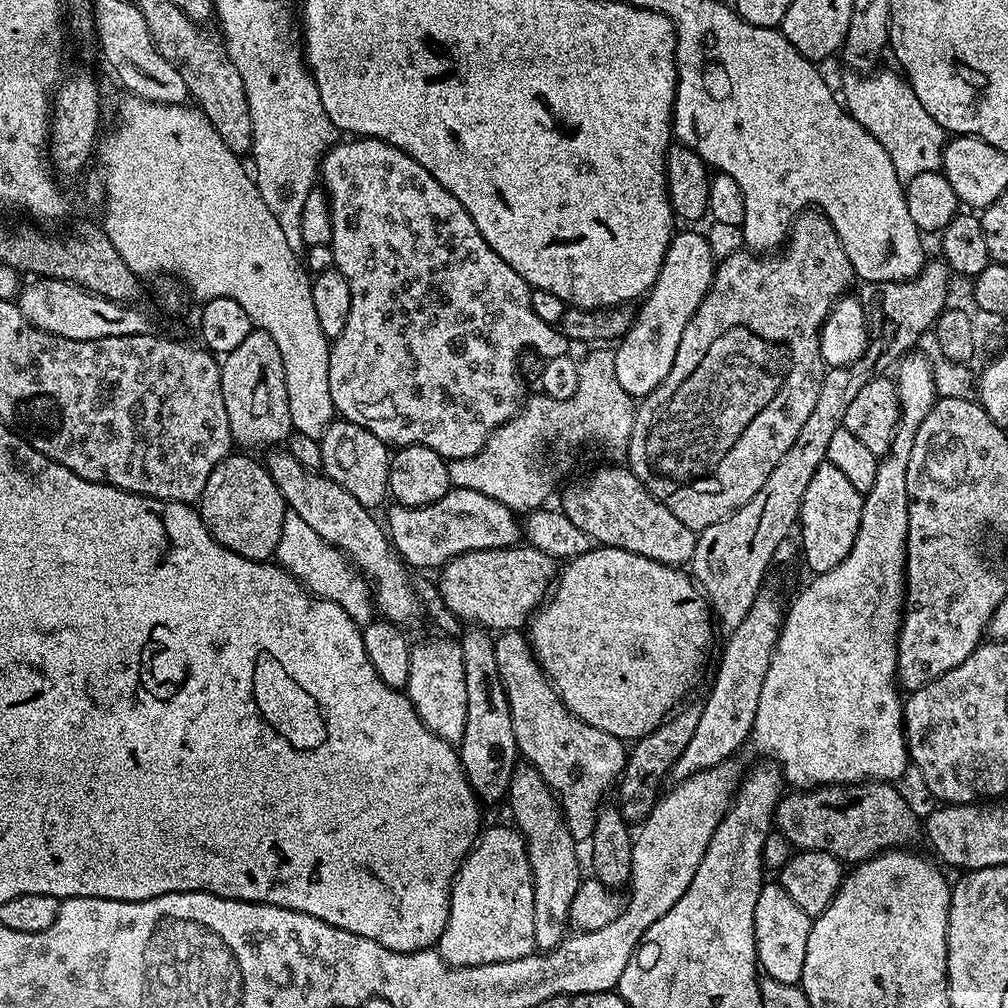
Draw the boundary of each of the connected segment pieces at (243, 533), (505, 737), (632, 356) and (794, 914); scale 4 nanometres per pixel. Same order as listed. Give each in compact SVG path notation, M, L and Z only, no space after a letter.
M229 454L226 458L222 458L222 462L218 462L218 466L214 466L214 470L210 470L210 478L206 478L206 486L198 501L198 511L206 530L210 530L212 539L217 540L222 546L226 546L226 550L247 560L268 562L275 557L278 538L282 538L282 522L286 505L274 478L270 478L267 467L261 461L259 464L252 457L255 455L236 455Z
M468 630L465 636L459 637L459 642L466 666L466 730L458 745L460 765L477 801L485 805L496 804L499 800L501 803L508 795L512 773L518 766L518 753L510 704L502 686L502 676L498 674L498 662L494 662L496 642L484 630Z
M680 231L673 235L662 262L662 270L658 270L658 278L643 297L639 305L641 308L635 309L628 332L614 348L614 374L618 378L618 386L622 386L628 396L649 396L660 386L662 378L670 374L674 354L678 354L678 342L682 342L682 330L686 330L686 322L690 322L694 310L698 310L708 287L712 285L717 263L706 237L696 232Z
M778 882L765 883L758 894L758 906L754 906L754 938L756 958L763 975L778 982L799 984L802 966L806 962L806 942L810 942L813 917L797 906L794 898Z

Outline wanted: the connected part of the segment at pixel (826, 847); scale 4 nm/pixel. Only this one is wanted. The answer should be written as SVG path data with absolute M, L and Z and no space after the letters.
M865 782L862 784L830 784L823 788L792 790L781 795L776 805L774 824L784 835L793 849L806 852L825 852L838 858L845 865L863 864L872 856L889 850L904 850L916 839L921 839L922 824L916 821L916 812L912 804L896 789L892 782Z

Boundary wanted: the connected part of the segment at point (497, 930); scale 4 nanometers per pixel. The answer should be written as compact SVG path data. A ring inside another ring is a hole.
M515 827L488 828L481 831L466 859L460 863L452 881L452 897L446 930L438 945L440 957L454 968L473 968L475 964L510 962L514 958L533 955L534 938L534 882L524 840Z

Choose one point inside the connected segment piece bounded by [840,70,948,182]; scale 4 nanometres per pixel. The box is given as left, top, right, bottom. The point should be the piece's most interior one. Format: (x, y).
(884, 103)

